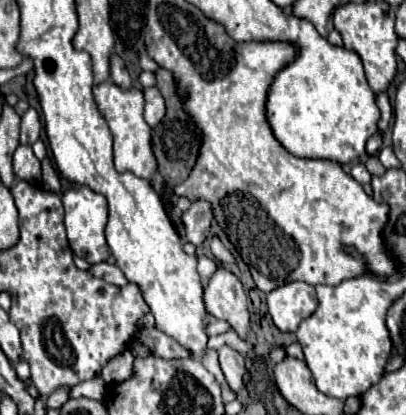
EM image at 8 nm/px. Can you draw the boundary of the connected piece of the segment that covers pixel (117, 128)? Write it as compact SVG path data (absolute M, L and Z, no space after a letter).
M106 80L92 88L94 102L98 106L98 112L106 120L110 134L114 138L114 166L118 172L134 172L136 176L142 176L150 180L154 176L154 154L150 152L150 126L144 122L144 94L138 88L120 88L114 82Z

